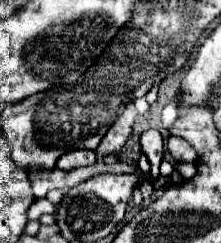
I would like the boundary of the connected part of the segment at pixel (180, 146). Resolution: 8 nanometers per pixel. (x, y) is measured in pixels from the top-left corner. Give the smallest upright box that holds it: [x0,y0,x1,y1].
[167,136,197,162]

